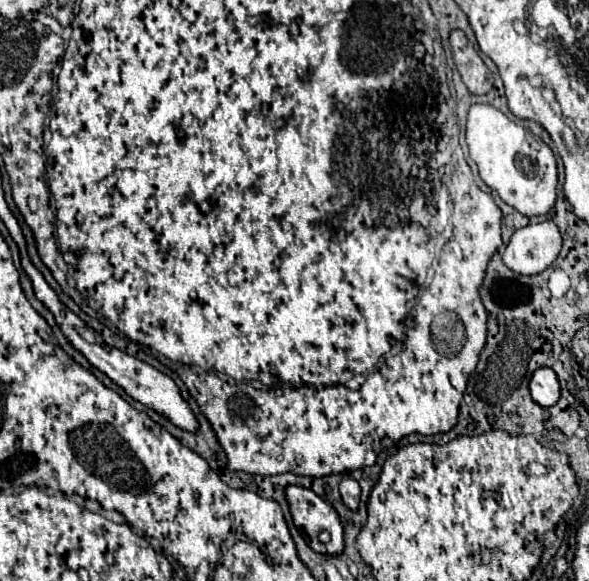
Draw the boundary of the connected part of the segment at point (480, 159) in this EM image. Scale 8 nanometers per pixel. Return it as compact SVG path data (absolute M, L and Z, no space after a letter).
M472 105L468 111L466 143L470 157L478 165L480 179L494 189L504 203L526 217L546 215L554 207L558 187L556 159L552 149L544 145L542 139L510 121L492 105Z

